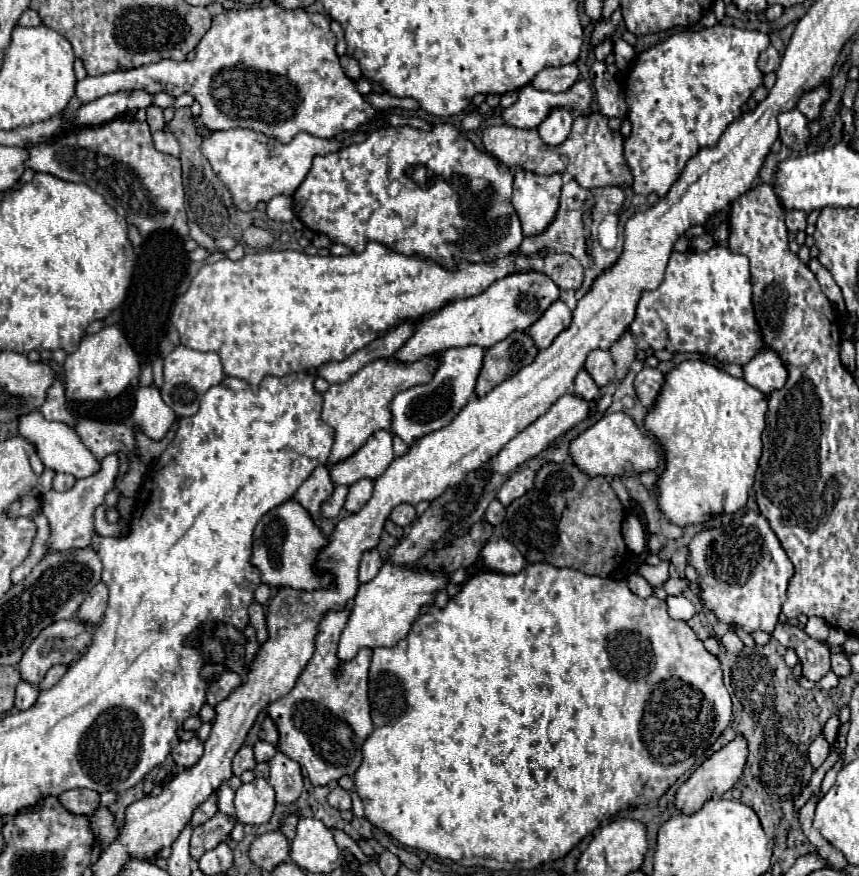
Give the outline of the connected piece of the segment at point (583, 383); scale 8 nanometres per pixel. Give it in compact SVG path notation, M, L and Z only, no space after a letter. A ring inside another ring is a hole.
M581 370L575 378L575 394L585 398L585 400L595 400L599 398L599 386L593 382L593 378L587 374L587 370Z

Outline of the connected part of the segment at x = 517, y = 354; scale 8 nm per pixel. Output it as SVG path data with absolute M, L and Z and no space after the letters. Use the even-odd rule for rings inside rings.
M513 332L503 342L487 348L481 374L477 378L477 396L485 396L503 380L517 374L531 364L537 356L537 348L527 332Z

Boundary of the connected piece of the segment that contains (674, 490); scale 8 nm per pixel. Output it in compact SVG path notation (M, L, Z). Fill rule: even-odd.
M683 360L681 364L673 366L667 374L665 374L665 382L663 382L663 392L659 392L659 400L655 400L655 408L651 408L645 416L645 428L659 440L659 444L663 446L663 452L665 452L665 470L661 472L661 476L657 478L655 482L655 488L657 488L657 508L659 512L673 524L685 528L689 524L701 524L713 516L723 516L723 514L733 514L737 512L739 508L743 508L747 504L747 498L749 498L749 490L753 488L753 482L755 482L755 472L757 472L757 466L759 466L759 458L761 458L761 434L765 430L765 412L767 412L767 396L753 388L751 384L747 384L743 378L733 378L731 374L727 374L725 370L721 370L719 366L715 364L709 364L709 362L703 362L703 360Z

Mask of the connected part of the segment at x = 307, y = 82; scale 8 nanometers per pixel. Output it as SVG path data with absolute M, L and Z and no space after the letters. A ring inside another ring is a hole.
M277 4L217 14L213 18L213 26L197 44L193 60L159 60L133 70L101 74L95 78L87 76L77 82L75 90L81 102L91 102L119 90L145 90L149 94L167 92L173 98L191 94L201 104L199 118L209 130L229 130L239 126L275 136L281 142L291 142L299 132L331 140L341 132L355 130L375 116L373 106L355 90L353 82L345 76L339 64L339 56L335 54L335 36L329 30L329 18L325 14L309 14L303 8L285 10Z

